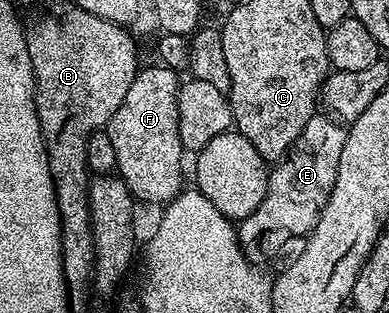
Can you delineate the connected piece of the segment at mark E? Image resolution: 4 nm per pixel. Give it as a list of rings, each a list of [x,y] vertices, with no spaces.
[[[331,115],[313,116],[287,156],[268,172],[267,194],[261,199],[261,207],[237,225],[239,245],[252,265],[262,266],[263,261],[273,260],[286,245],[302,242],[313,231],[333,191],[346,138],[344,122]]]

